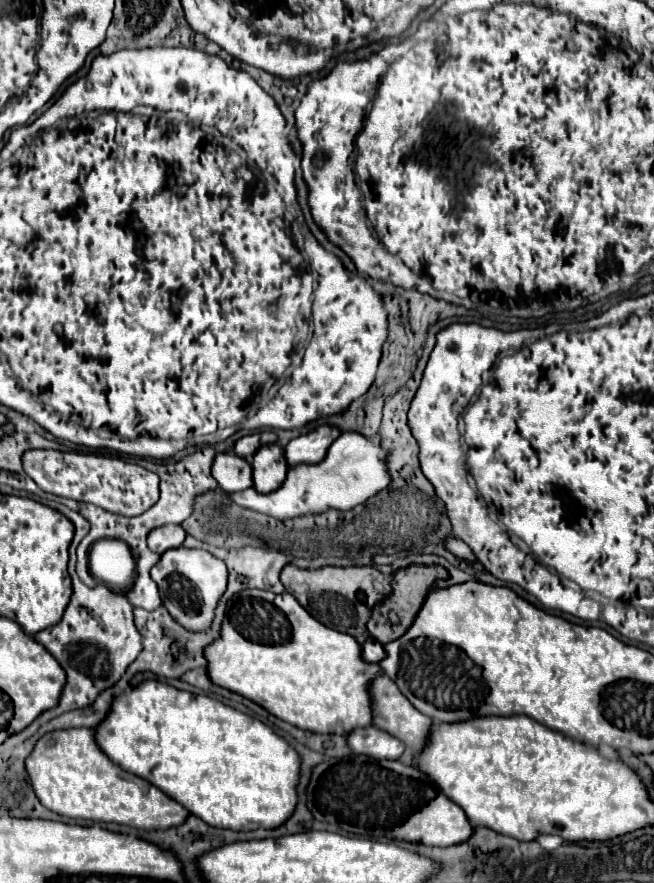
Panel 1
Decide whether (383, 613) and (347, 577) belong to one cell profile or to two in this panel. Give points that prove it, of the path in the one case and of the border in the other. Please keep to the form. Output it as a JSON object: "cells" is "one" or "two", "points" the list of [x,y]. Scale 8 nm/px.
{"cells":"two","points":[[370,638],[367,625],[370,621],[372,610],[378,604],[384,603],[388,599],[388,596],[391,596],[391,584]]}

